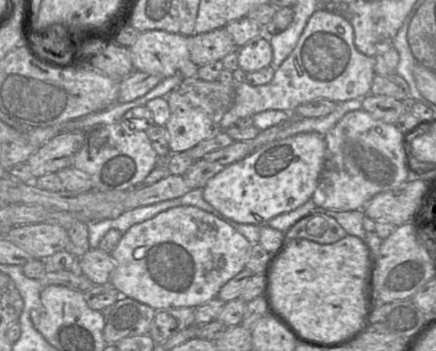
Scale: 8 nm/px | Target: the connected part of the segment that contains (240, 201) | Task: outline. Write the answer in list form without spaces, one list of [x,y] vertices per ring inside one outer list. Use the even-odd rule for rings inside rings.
[[[317,132],[299,133],[269,142],[210,178],[202,189],[203,198],[224,218],[258,226],[311,199],[325,159],[325,137]]]

